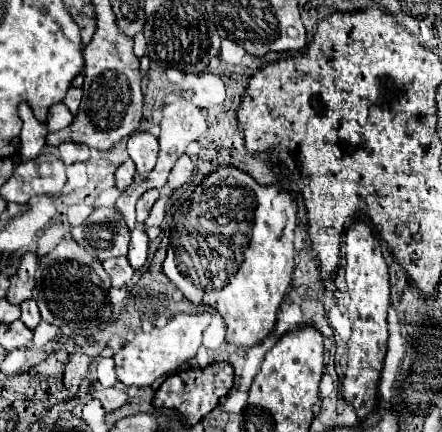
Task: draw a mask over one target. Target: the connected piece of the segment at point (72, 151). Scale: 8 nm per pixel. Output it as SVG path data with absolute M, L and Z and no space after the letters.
M62 142L58 146L60 150L60 158L64 164L74 164L74 162L86 162L88 160L88 152L90 148L88 146L82 146L82 144L76 144L76 142Z

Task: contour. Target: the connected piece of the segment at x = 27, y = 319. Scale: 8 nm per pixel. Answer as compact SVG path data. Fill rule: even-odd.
M30 298L30 300L22 302L22 304L20 304L20 308L22 308L22 316L20 316L20 320L22 320L28 328L32 328L32 330L34 330L34 328L40 324L40 312L38 312L36 302Z

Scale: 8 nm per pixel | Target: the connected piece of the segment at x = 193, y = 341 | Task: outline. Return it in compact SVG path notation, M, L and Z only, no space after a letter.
M176 314L164 328L152 328L150 332L140 332L132 342L126 342L116 354L116 376L126 386L150 386L164 374L176 372L184 362L192 360L202 346L202 332L210 324L212 314Z

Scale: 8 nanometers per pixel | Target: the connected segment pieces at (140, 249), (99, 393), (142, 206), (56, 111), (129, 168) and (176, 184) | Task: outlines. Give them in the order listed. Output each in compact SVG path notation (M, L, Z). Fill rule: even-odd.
M136 228L136 230L130 234L130 246L128 246L130 266L132 266L134 270L142 268L144 262L146 262L146 256L148 256L148 236L144 234L144 230Z
M94 384L92 392L102 402L106 412L114 412L122 404L126 404L126 400L128 400L128 394L124 390L118 390L118 388L104 388L100 384Z
M154 188L154 190L148 190L146 194L142 194L142 198L138 200L138 204L136 204L136 220L142 224L146 218L148 218L148 212L150 212L150 208L154 206L154 202L158 200L158 190Z
M60 102L60 104L54 104L50 108L50 114L48 114L48 120L46 120L46 126L50 132L58 132L62 128L66 128L68 124L72 122L72 114L70 110Z
M126 160L124 164L120 164L118 170L116 170L116 188L118 190L124 190L132 182L134 172L136 172L136 168L134 168L134 162L132 160Z
M184 154L178 158L178 162L174 164L172 172L170 172L170 178L168 178L168 186L174 190L174 188L180 188L182 184L186 184L192 176L192 170L194 170L194 164L192 160Z

